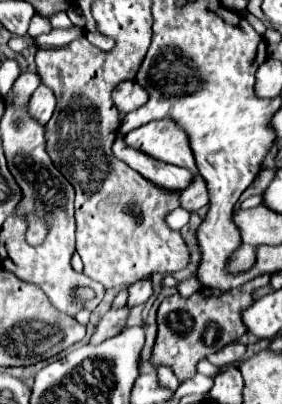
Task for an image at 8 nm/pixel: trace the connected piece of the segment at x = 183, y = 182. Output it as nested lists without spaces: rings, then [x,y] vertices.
[[[119,137],[115,141],[113,153],[115,153],[117,159],[125,161],[129,167],[143,173],[143,177],[155,181],[155,185],[165,187],[165,189],[179,189],[181,191],[181,189],[185,189],[189,185],[189,181],[193,177],[193,173],[183,169],[183,167],[157,161],[157,159],[149,157],[147,153],[141,153],[141,151],[129,147],[123,137]]]

